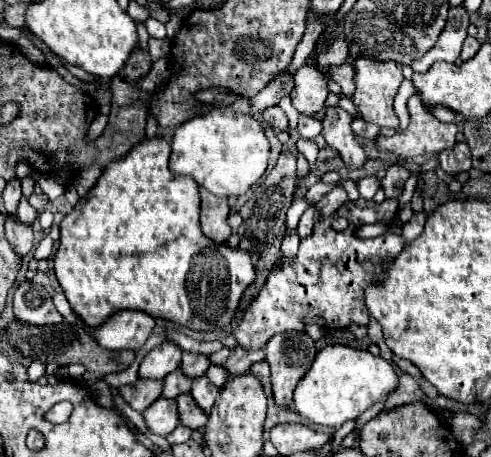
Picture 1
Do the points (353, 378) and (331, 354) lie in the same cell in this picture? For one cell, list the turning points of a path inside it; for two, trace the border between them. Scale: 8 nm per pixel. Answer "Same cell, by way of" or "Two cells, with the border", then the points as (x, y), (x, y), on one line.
Same cell, by way of (354, 377), (340, 369)

